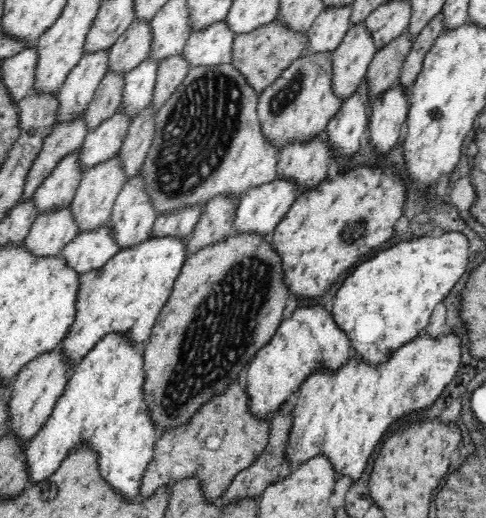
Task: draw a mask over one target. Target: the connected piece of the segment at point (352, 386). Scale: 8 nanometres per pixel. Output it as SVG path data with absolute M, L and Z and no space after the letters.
M426 332L414 338L408 345L401 347L390 356L390 361L380 367L371 367L356 357L348 361L346 367L337 372L316 372L305 379L298 390L296 404L292 410L288 443L284 451L284 460L290 466L300 467L310 458L324 456L332 464L337 477L348 476L354 483L361 478L368 459L372 457L374 447L384 439L384 435L406 417L417 416L429 409L440 397L443 389L456 377L460 369L460 337L455 334L442 336L439 340L428 338Z

